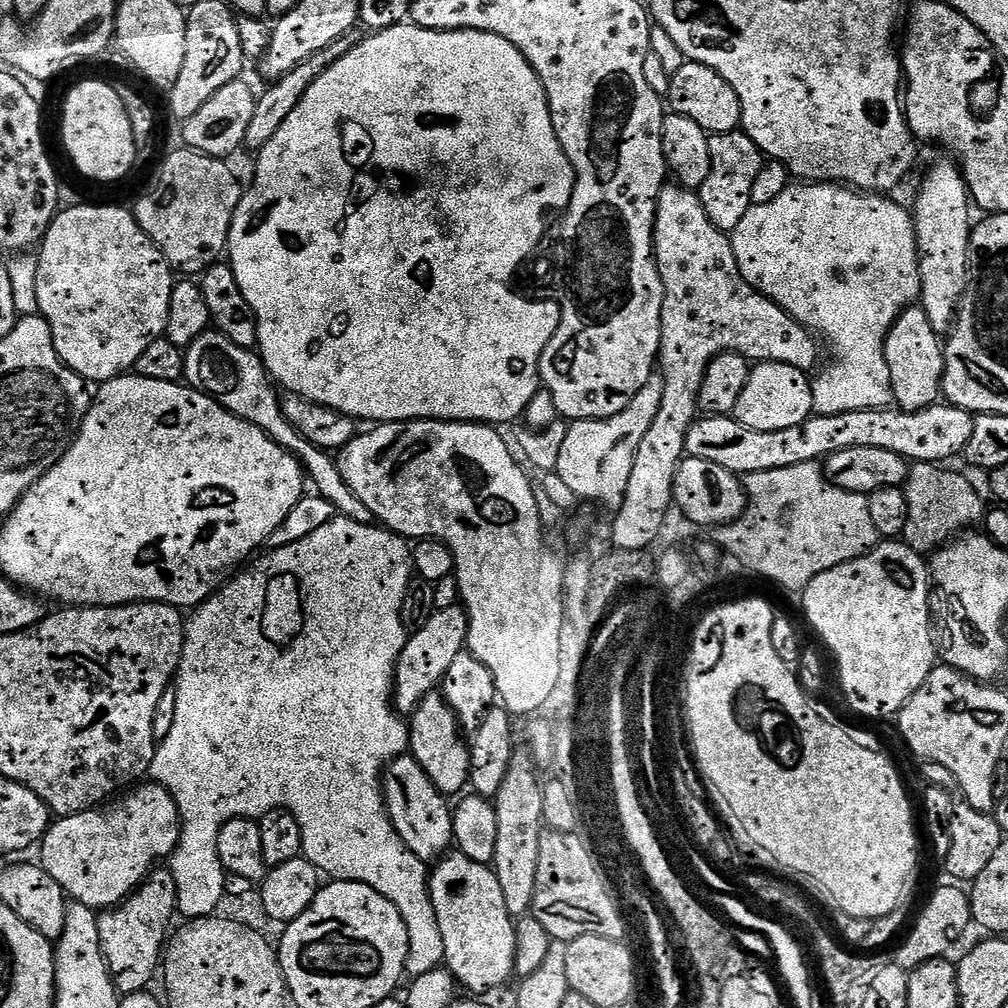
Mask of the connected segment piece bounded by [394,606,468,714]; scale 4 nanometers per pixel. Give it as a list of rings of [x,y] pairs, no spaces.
[[[463,607],[437,608],[435,614],[422,626],[422,630],[411,633],[404,644],[402,654],[396,659],[396,683],[394,685],[394,707],[401,714],[411,714],[432,692],[441,687],[454,658],[465,651],[468,643],[468,613]]]

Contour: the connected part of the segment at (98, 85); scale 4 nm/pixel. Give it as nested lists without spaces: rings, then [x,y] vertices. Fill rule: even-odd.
[[[84,80],[69,90],[64,100],[60,132],[73,166],[88,180],[112,184],[138,163],[134,130],[130,130],[126,106],[122,106],[122,98],[118,98],[115,87],[104,80]]]

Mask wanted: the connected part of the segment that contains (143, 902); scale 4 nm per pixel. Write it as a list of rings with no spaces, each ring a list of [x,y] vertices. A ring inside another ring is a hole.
[[[157,866],[122,904],[97,915],[98,938],[104,961],[121,997],[145,991],[154,970],[161,967],[166,941],[173,927],[172,919],[178,916],[177,902],[178,886],[171,871],[167,867]]]

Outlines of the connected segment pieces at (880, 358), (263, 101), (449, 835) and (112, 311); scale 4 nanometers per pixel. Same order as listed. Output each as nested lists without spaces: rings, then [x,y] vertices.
[[[792,182],[778,198],[770,202],[753,204],[742,222],[730,233],[734,258],[738,262],[738,270],[742,270],[742,278],[750,286],[754,286],[763,296],[769,298],[782,310],[786,310],[802,327],[817,337],[828,339],[832,347],[832,365],[812,380],[813,406],[815,411],[822,416],[830,414],[842,414],[854,410],[870,410],[871,408],[887,409],[893,403],[892,383],[890,382],[890,366],[886,366],[886,354],[884,343],[888,337],[888,331],[894,326],[896,319],[904,313],[905,308],[915,305],[920,299],[920,252],[916,248],[916,221],[913,213],[908,212],[900,204],[895,204],[892,198],[884,194],[862,192],[855,188],[841,186],[831,182]]]
[[[353,30],[347,32],[342,38],[338,38],[336,42],[330,42],[330,46],[326,46],[326,50],[318,50],[318,54],[314,54],[310,58],[306,58],[306,62],[294,66],[294,70],[290,70],[290,74],[282,74],[282,78],[271,81],[267,85],[268,89],[257,95],[254,115],[250,117],[250,127],[246,129],[246,138],[243,143],[245,149],[249,148],[252,154],[259,154],[264,149],[266,142],[270,142],[270,138],[274,138],[274,134],[278,134],[278,130],[282,127],[282,122],[286,122],[290,110],[294,110],[294,106],[298,106],[298,102],[302,102],[306,90],[310,90],[310,86],[314,86],[318,77],[330,66],[334,66],[334,62],[338,62],[343,56],[350,54],[350,50],[354,50],[354,46],[360,43],[362,36],[361,33],[358,33],[359,31]]]
[[[410,754],[397,756],[389,762],[382,777],[382,787],[388,817],[391,818],[394,830],[400,835],[402,842],[406,842],[408,849],[420,860],[439,861],[454,844],[454,808],[449,797],[436,789],[426,770],[422,770],[422,766],[418,766],[418,762]]]
[[[80,204],[77,208],[65,207],[57,212],[48,227],[48,233],[44,235],[38,248],[38,306],[39,315],[50,326],[54,346],[62,358],[62,362],[70,370],[74,370],[85,382],[103,382],[112,380],[116,376],[123,376],[129,370],[135,369],[138,358],[142,358],[142,350],[150,346],[150,342],[161,339],[168,327],[168,315],[170,314],[170,294],[174,283],[174,269],[158,250],[158,246],[138,226],[135,215],[124,208],[115,208],[112,204]]]

